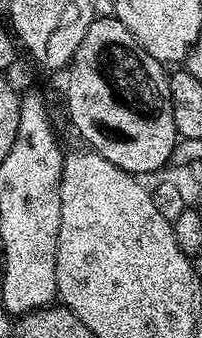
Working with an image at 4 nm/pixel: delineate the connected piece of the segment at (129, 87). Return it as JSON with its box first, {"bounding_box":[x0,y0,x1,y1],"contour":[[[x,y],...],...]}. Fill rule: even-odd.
{"bounding_box":[67,16,180,176],"contour":[[[114,16],[96,17],[93,24],[89,24],[89,32],[85,32],[85,40],[81,40],[81,44],[75,53],[75,59],[71,61],[67,78],[67,108],[71,112],[71,120],[79,129],[80,134],[87,142],[86,145],[95,153],[100,154],[105,160],[109,160],[109,164],[113,164],[117,168],[121,168],[126,174],[134,174],[136,176],[144,176],[143,174],[151,174],[154,170],[159,170],[163,165],[171,162],[171,153],[175,150],[175,143],[179,141],[180,136],[177,132],[177,124],[173,120],[173,100],[171,99],[171,79],[164,63],[158,62],[153,56],[149,56],[149,52],[145,52],[145,48],[141,48],[141,44],[137,44],[137,40],[133,36],[133,32],[129,32],[129,28],[125,28],[125,24],[121,24],[119,19]]]}

